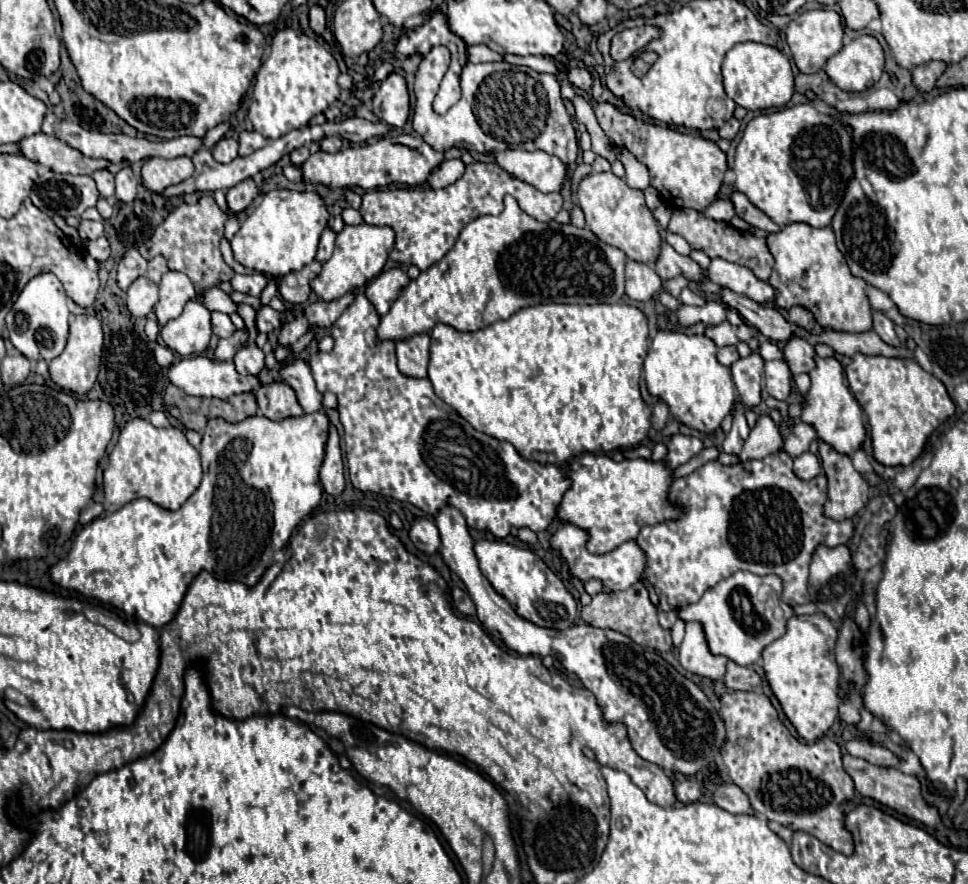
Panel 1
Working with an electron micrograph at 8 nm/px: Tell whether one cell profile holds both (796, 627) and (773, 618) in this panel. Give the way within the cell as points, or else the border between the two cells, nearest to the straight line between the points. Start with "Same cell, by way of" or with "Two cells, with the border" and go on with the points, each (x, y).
Two cells, with the border (761, 662), (763, 650), (771, 642), (785, 634), (787, 620), (794, 615)

